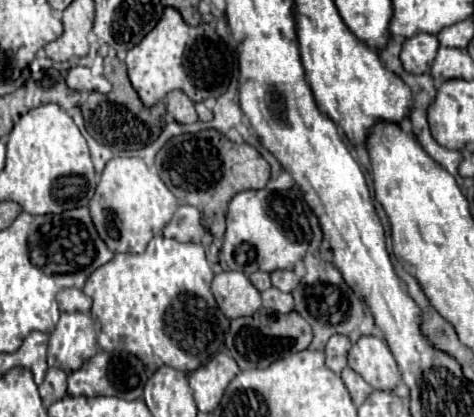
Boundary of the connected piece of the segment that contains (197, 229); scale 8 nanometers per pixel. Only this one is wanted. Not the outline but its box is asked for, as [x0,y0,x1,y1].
[162,206,205,242]

